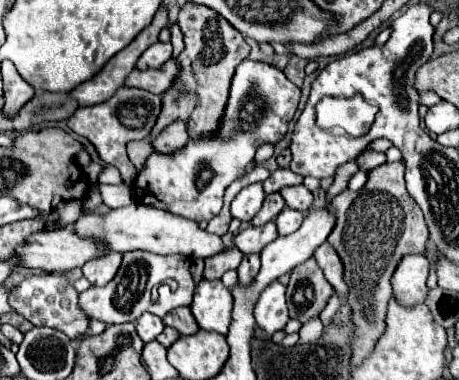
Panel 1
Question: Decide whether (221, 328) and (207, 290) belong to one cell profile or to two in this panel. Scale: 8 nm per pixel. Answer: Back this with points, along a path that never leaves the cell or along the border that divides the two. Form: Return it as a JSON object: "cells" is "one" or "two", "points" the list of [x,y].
{"cells":"one","points":[[208,312]]}

